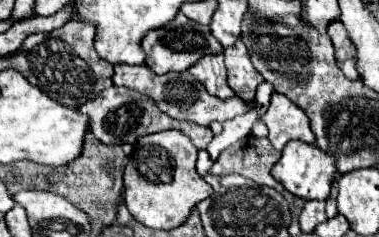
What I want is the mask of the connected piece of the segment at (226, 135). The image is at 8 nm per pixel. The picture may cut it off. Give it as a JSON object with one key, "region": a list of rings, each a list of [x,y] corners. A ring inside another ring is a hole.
{"region":[[[251,109],[251,111],[243,113],[243,115],[237,115],[235,119],[229,119],[227,123],[223,123],[223,131],[219,135],[215,135],[213,141],[207,145],[207,151],[209,151],[211,159],[215,161],[223,149],[227,149],[235,141],[247,137],[251,133],[255,117],[257,117],[255,109]]]}

